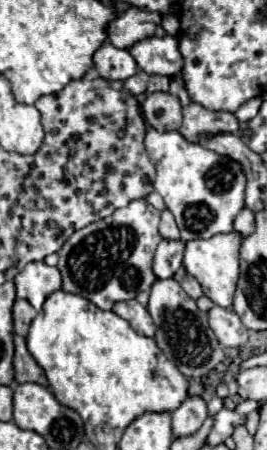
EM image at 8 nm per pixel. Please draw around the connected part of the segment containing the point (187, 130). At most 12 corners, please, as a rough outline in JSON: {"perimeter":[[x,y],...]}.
{"perimeter":[[191,102],[179,132],[187,142],[233,134],[233,114],[211,112]]}

